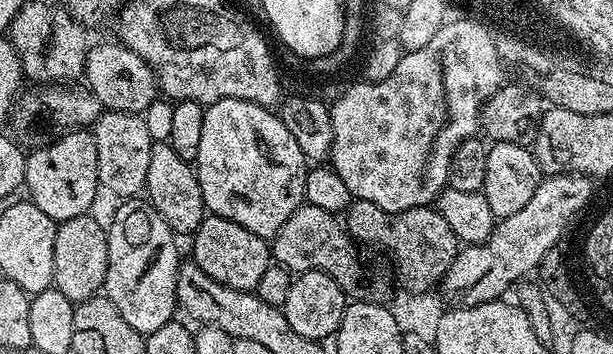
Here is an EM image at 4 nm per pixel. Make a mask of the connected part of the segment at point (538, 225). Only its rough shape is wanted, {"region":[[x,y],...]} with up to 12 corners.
{"region":[[591,178],[534,189],[486,242],[457,251],[449,304],[497,302],[537,270]]}

